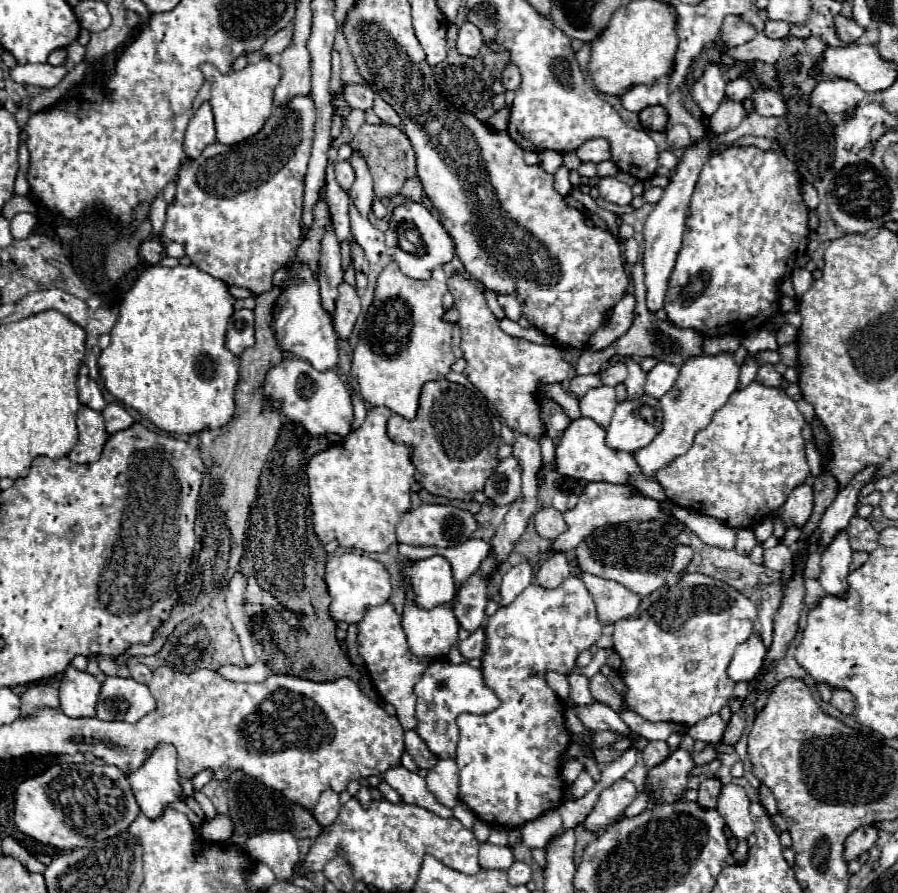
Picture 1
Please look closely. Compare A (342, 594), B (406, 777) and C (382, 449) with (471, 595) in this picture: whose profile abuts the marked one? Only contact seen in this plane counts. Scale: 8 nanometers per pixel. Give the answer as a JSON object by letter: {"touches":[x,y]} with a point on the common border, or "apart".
{"A":"apart","B":"apart","C":"apart"}

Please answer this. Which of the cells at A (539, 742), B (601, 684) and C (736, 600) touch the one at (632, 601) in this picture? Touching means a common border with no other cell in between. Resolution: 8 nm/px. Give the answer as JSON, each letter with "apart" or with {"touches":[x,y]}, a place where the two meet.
{"A":{"touches":[591,596]},"B":"apart","C":{"touches":[626,618]}}

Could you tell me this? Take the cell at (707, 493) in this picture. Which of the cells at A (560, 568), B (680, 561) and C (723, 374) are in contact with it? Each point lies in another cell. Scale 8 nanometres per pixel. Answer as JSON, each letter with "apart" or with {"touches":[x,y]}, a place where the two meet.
{"A":"apart","B":"apart","C":{"touches":[695,435]}}

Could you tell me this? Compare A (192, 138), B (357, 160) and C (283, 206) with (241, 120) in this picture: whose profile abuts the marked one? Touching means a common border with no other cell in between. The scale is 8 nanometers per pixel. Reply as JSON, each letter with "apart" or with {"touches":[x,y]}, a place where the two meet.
{"A":{"touches":[214,120]},"B":"apart","C":{"touches":[250,136]}}

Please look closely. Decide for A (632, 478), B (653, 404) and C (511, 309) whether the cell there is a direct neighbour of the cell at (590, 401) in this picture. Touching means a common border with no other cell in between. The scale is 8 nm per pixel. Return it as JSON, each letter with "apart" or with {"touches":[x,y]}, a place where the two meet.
{"A":{"touches":[595,422]},"B":{"touches":[612,415]},"C":"apart"}

